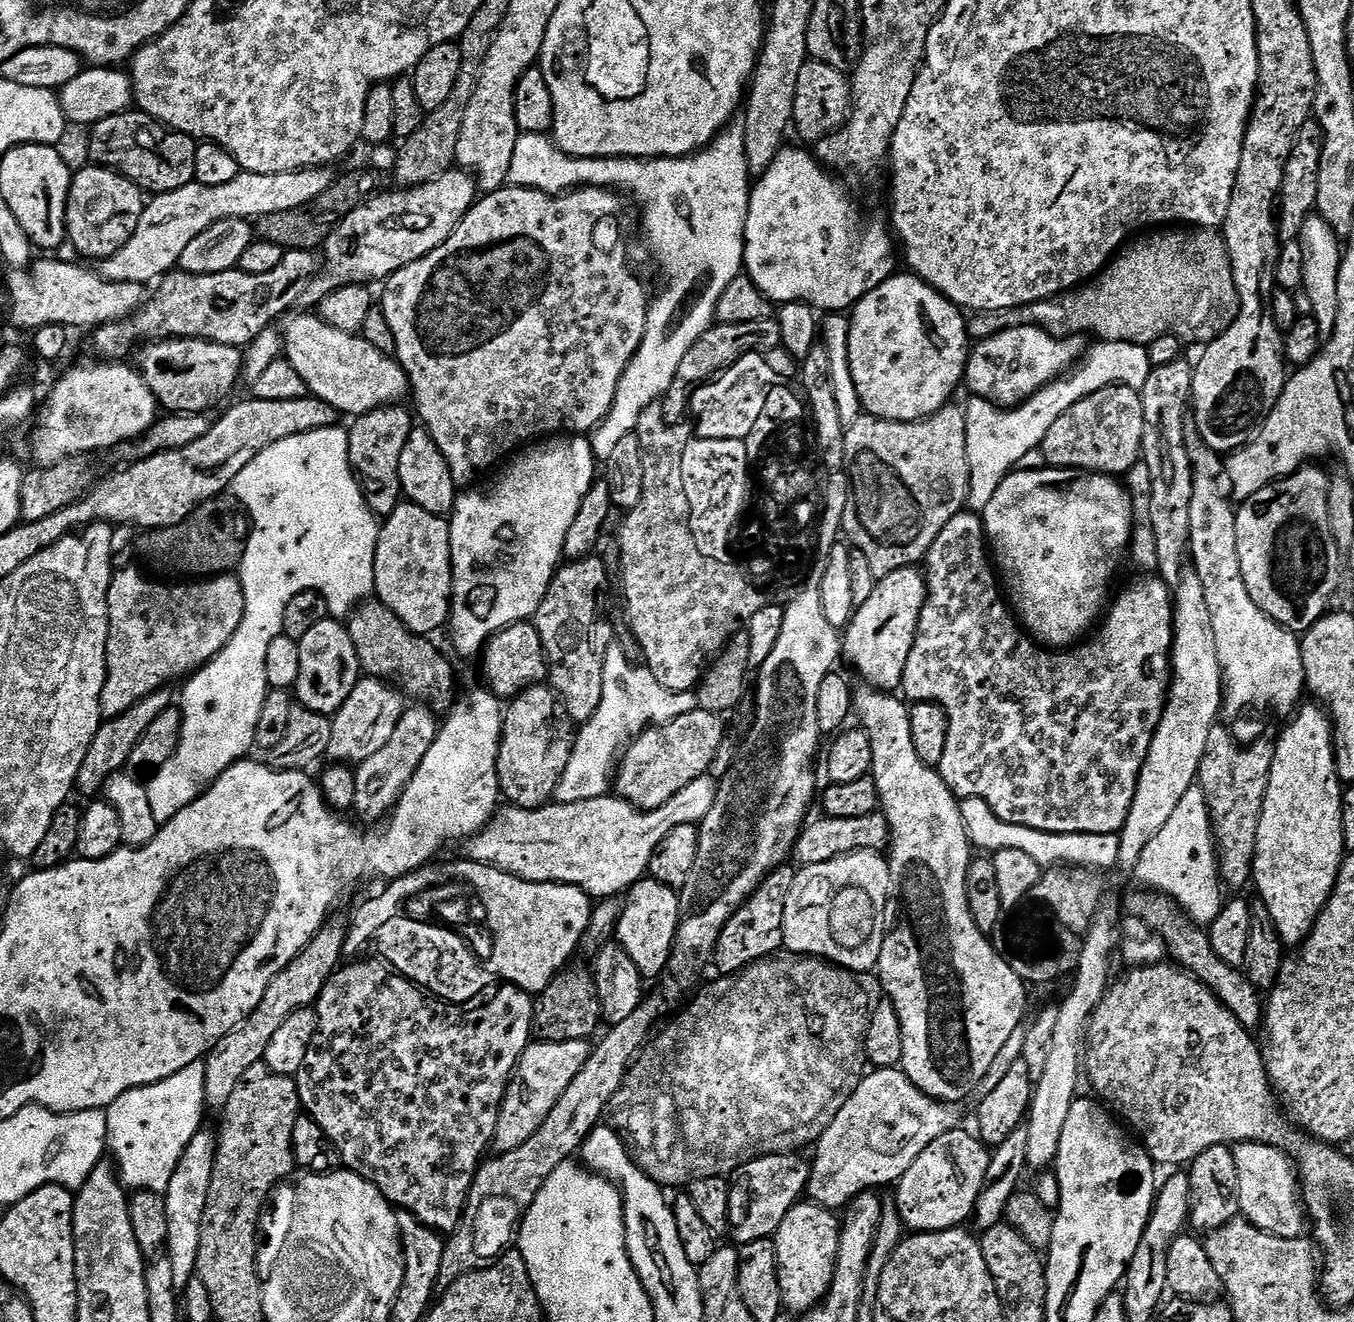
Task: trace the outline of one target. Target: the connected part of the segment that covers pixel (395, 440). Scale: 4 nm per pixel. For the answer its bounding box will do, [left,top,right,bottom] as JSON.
[347,406,414,518]

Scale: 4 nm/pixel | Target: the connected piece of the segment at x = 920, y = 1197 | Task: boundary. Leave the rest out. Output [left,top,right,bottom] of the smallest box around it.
[895,1130,990,1232]

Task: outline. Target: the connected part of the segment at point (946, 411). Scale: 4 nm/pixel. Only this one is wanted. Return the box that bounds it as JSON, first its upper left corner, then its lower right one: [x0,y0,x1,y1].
[842,402,970,578]

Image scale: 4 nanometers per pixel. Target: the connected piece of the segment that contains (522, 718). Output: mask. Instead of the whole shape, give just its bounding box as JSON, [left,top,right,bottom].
[498,686,577,810]

